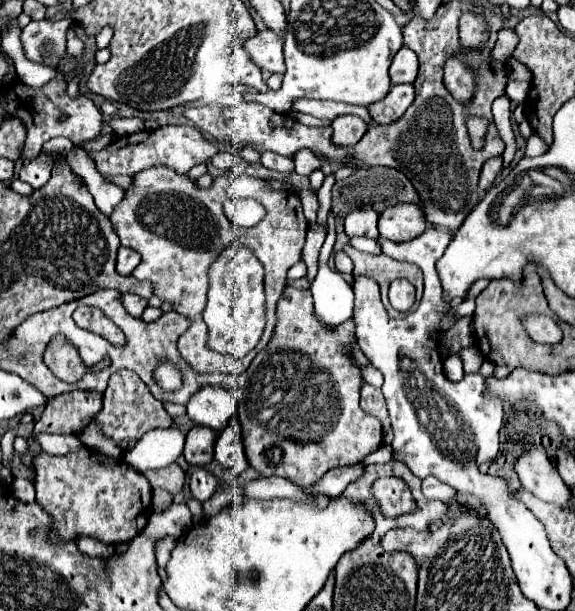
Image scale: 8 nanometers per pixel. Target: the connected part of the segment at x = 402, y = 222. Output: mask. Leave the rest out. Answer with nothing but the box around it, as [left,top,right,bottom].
[378,203,426,241]

